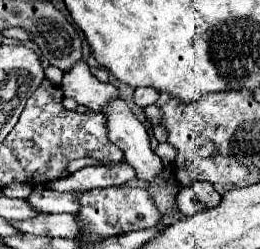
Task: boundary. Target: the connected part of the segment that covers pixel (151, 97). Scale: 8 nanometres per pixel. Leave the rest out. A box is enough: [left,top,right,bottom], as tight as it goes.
[133,88,159,108]

